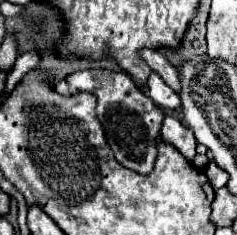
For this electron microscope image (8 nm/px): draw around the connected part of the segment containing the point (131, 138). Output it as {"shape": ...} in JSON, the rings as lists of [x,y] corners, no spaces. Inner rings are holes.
{"shape":[[[84,69],[84,71],[74,71],[66,75],[68,87],[72,93],[86,91],[96,97],[96,115],[100,123],[104,125],[106,141],[118,159],[122,167],[136,171],[140,175],[148,175],[154,169],[156,161],[156,141],[160,135],[160,127],[164,121],[164,111],[150,99],[146,97],[134,83],[132,79],[122,73],[122,71],[110,71],[110,69]]]}

